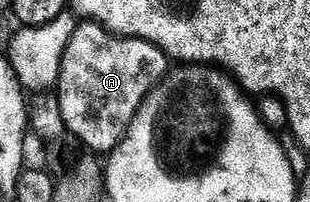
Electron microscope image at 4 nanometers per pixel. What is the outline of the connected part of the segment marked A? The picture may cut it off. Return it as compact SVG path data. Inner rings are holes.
M93 22L79 23L60 62L59 80L56 89L60 102L60 114L66 123L67 133L82 144L87 144L94 152L109 154L126 137L134 116L142 107L143 99L163 83L167 75L168 57L157 46L147 40L118 36L109 32L102 24Z

